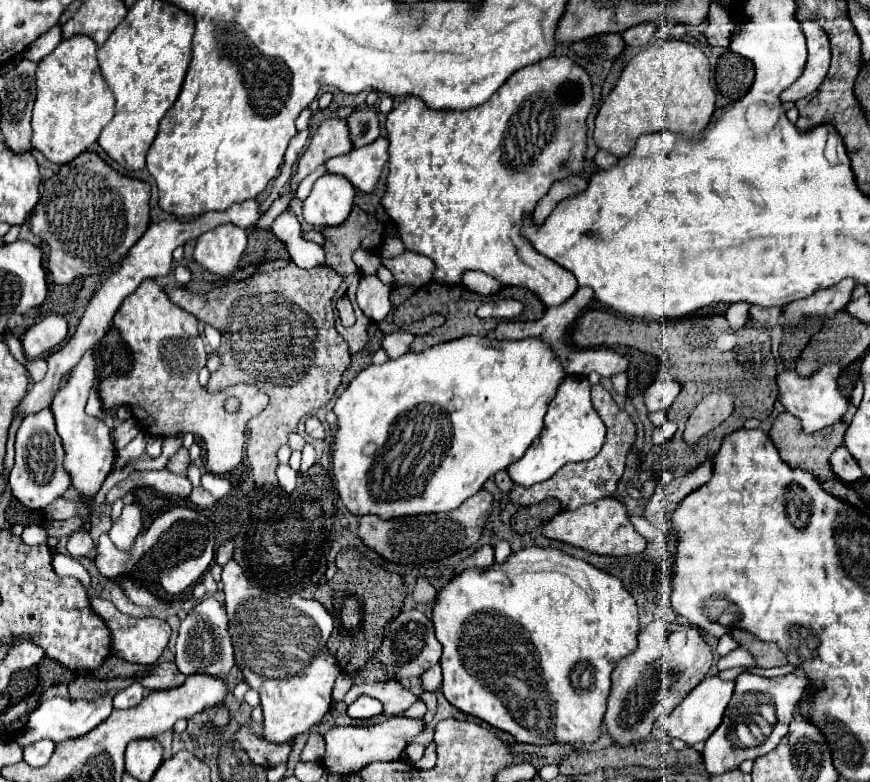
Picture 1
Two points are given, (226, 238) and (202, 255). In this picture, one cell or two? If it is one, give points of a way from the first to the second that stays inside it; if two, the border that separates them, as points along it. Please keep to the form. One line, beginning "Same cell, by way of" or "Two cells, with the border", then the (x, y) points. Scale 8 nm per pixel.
Same cell, by way of (216, 262)

